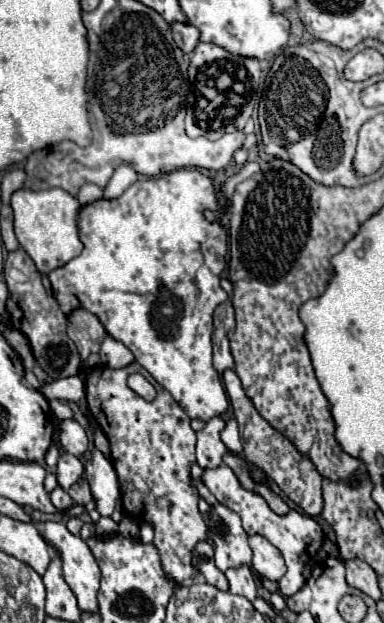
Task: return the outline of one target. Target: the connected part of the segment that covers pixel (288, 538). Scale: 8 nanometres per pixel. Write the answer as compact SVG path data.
M219 465L217 469L207 469L203 473L203 483L209 487L209 491L215 495L215 499L221 505L227 505L231 511L235 511L241 517L243 529L249 535L257 535L257 533L263 535L265 539L269 539L283 553L287 573L281 577L279 587L281 587L281 593L285 597L295 595L305 585L303 567L309 561L311 547L319 549L323 545L323 529L321 529L321 525L311 515L305 515L305 513L295 511L295 509L291 509L287 515L277 515L275 511L271 511L271 507L267 505L267 501L259 493L243 489L239 479L235 477L235 473L227 465Z

